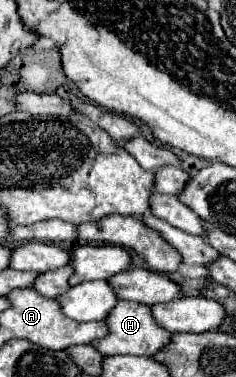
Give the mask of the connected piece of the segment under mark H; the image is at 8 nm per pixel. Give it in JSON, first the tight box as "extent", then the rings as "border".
{"extent":[93,302,171,356],"border":[[[119,302],[109,318],[107,318],[107,326],[109,326],[109,336],[103,340],[97,340],[93,346],[103,352],[105,356],[115,356],[115,354],[135,354],[135,356],[153,356],[155,352],[159,352],[163,346],[169,344],[171,336],[165,328],[161,328],[159,324],[155,324],[155,318],[151,316],[151,306],[145,304],[135,304],[135,302]]]}

